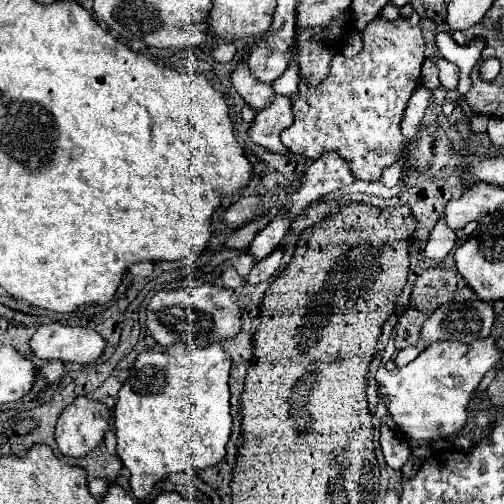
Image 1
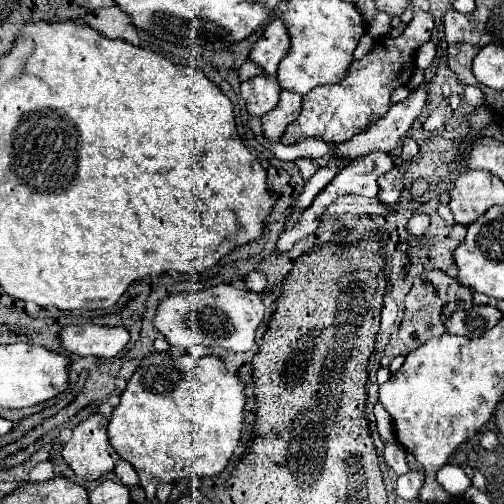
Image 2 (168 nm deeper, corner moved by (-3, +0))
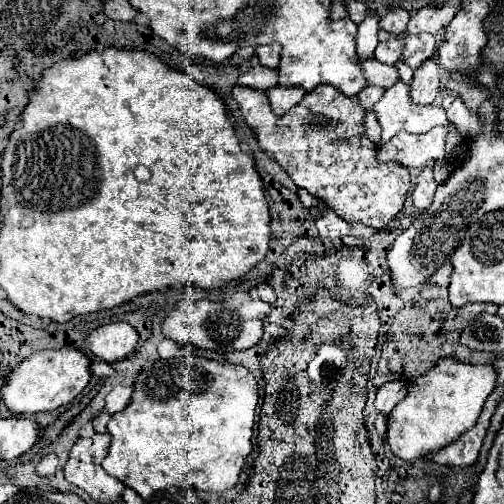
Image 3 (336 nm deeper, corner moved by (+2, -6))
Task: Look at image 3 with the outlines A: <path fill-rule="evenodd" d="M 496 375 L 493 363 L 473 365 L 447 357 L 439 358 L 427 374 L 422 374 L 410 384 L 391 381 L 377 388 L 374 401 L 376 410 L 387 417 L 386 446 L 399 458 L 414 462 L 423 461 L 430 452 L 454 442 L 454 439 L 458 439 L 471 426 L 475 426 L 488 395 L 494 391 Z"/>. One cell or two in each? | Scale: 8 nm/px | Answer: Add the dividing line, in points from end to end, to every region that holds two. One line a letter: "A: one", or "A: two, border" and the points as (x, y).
A: two, border (409, 384), (405, 396), (387, 416)

